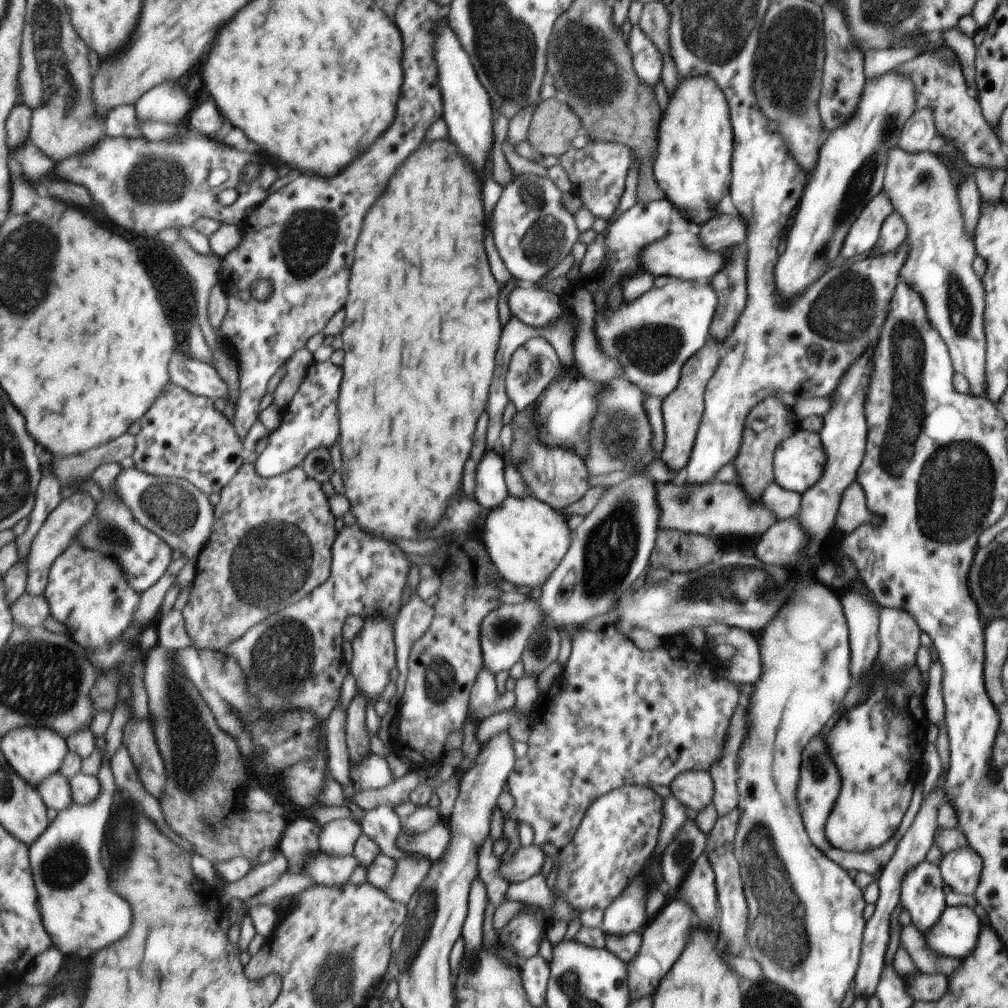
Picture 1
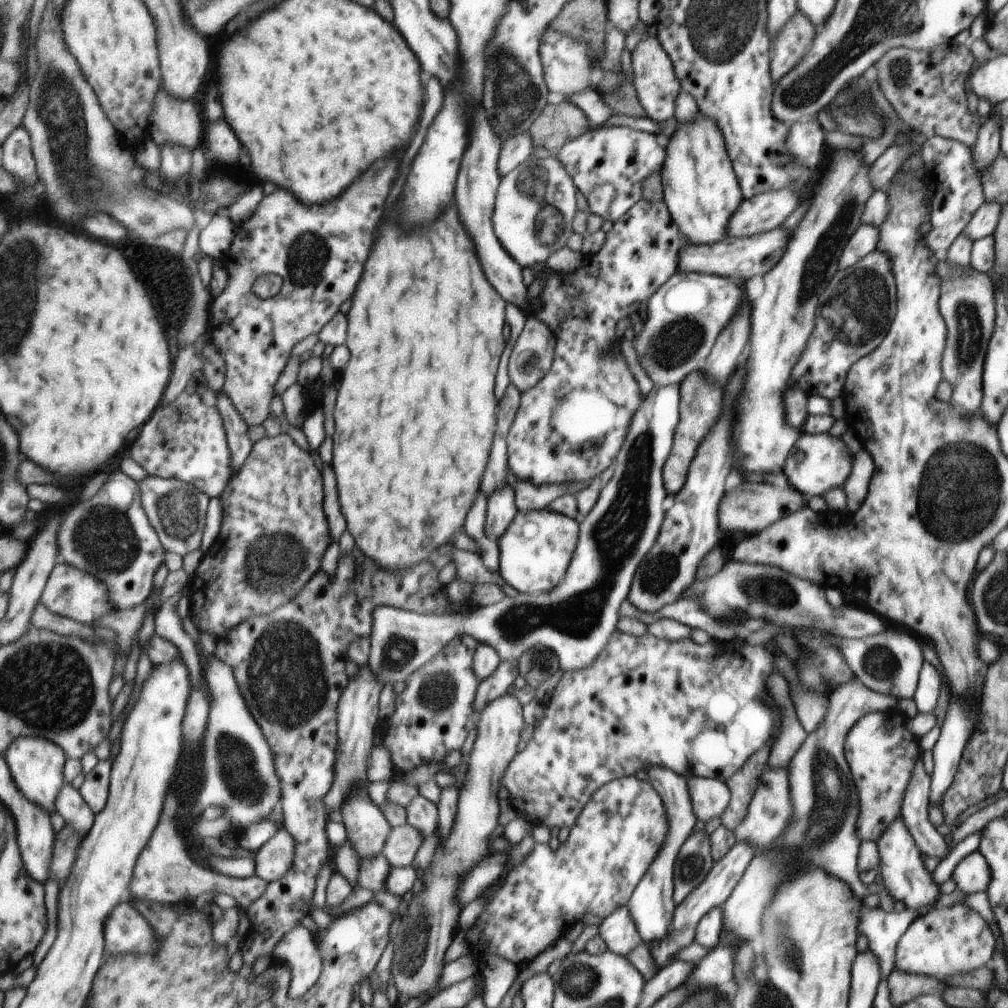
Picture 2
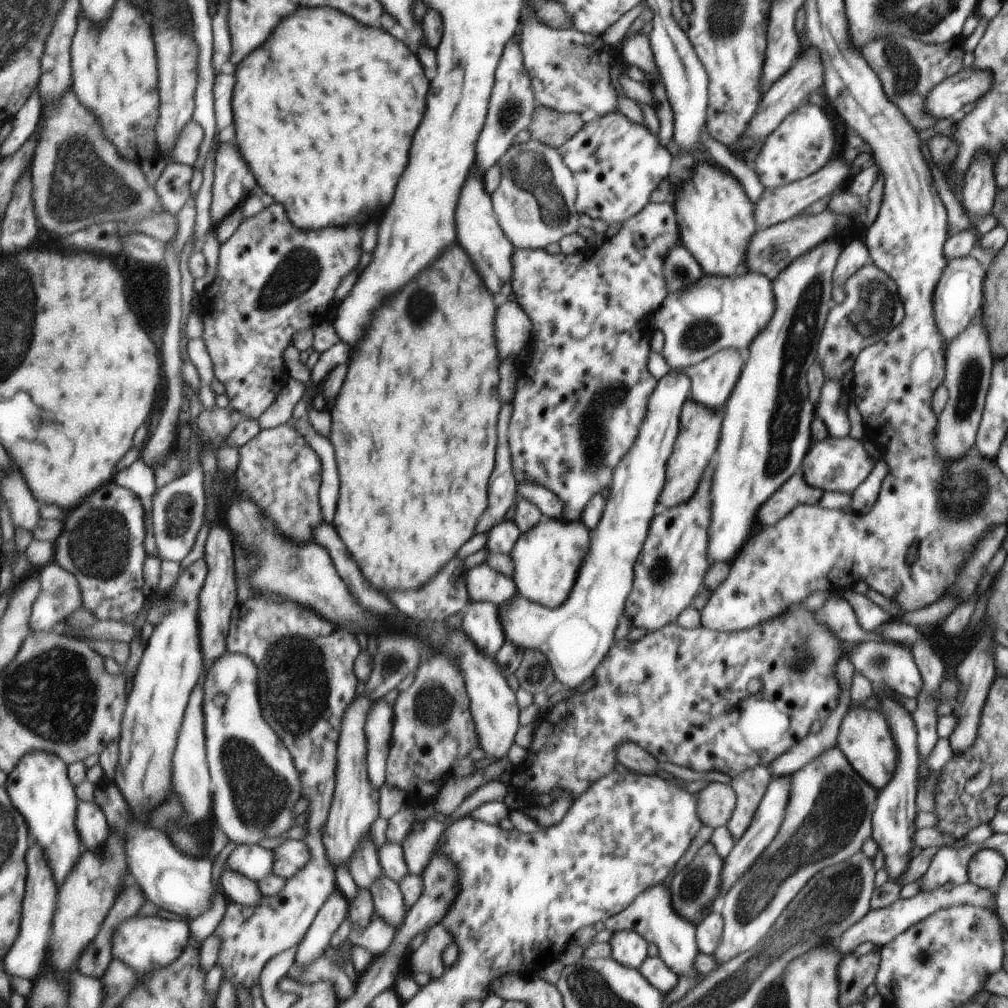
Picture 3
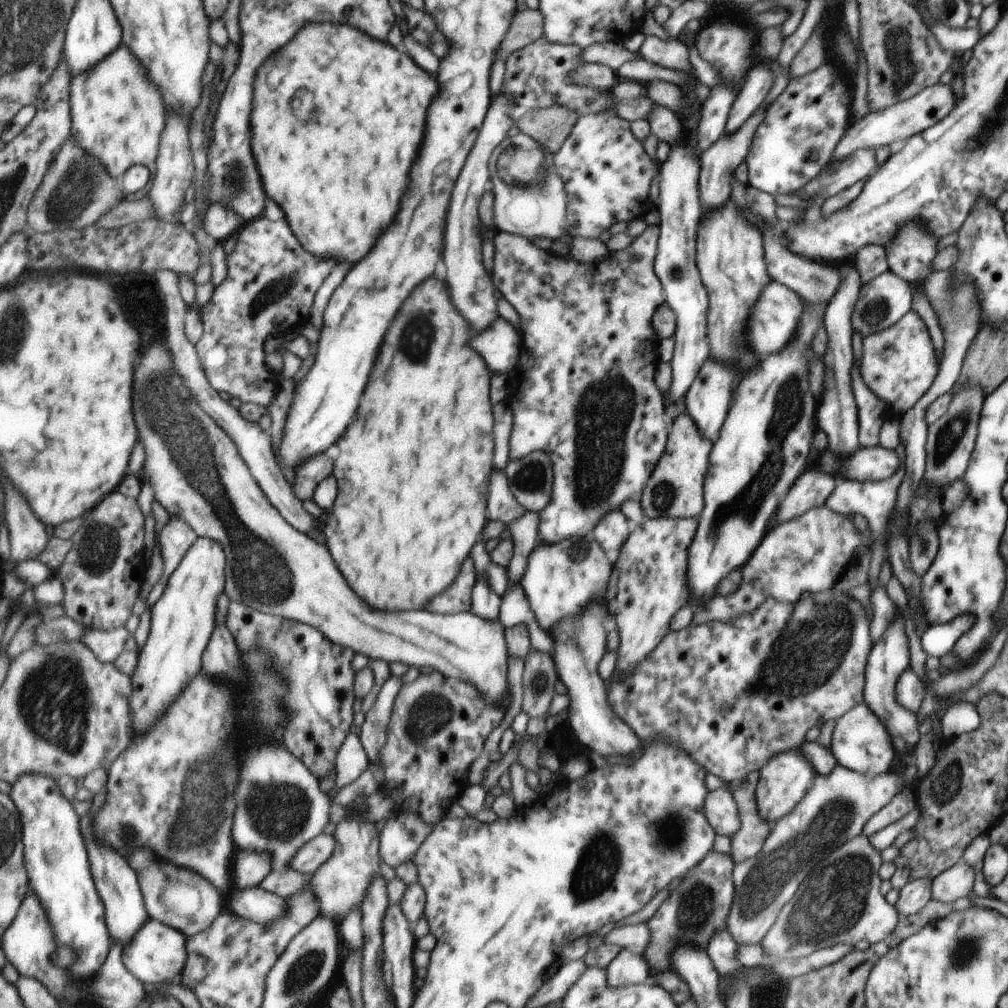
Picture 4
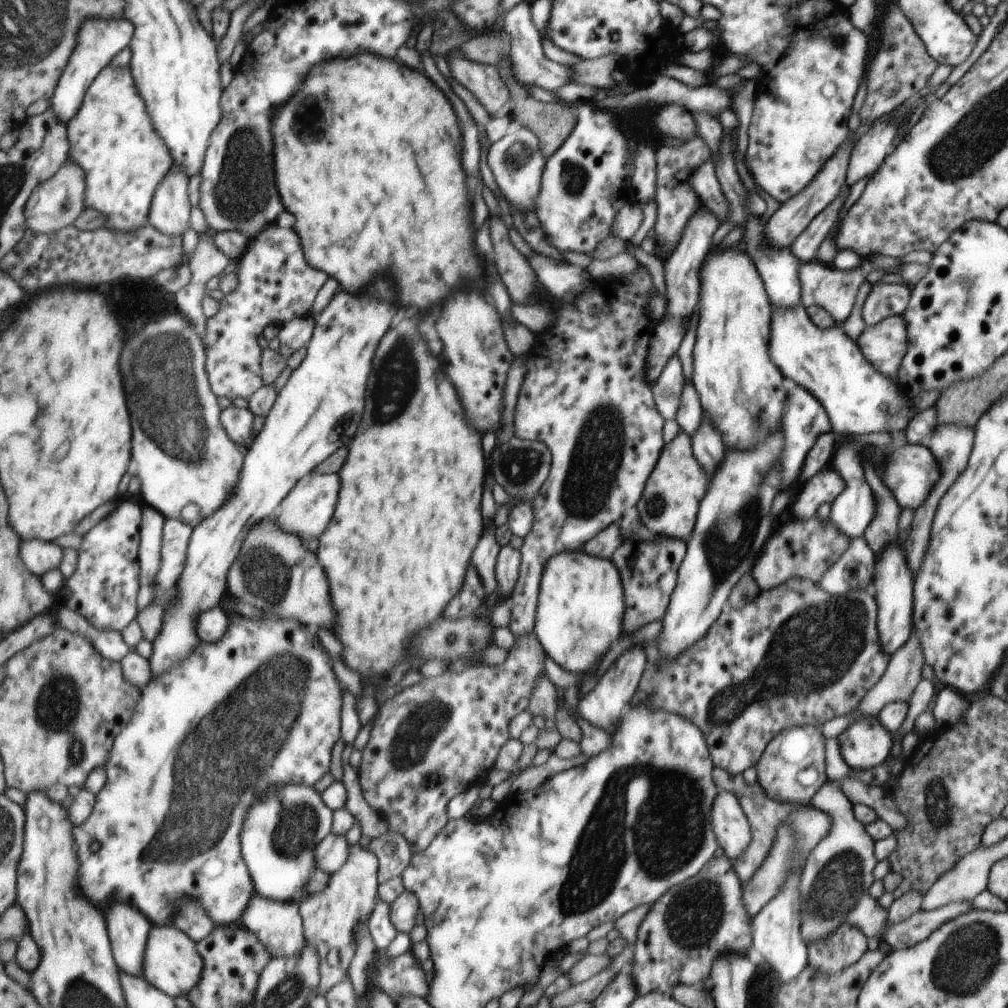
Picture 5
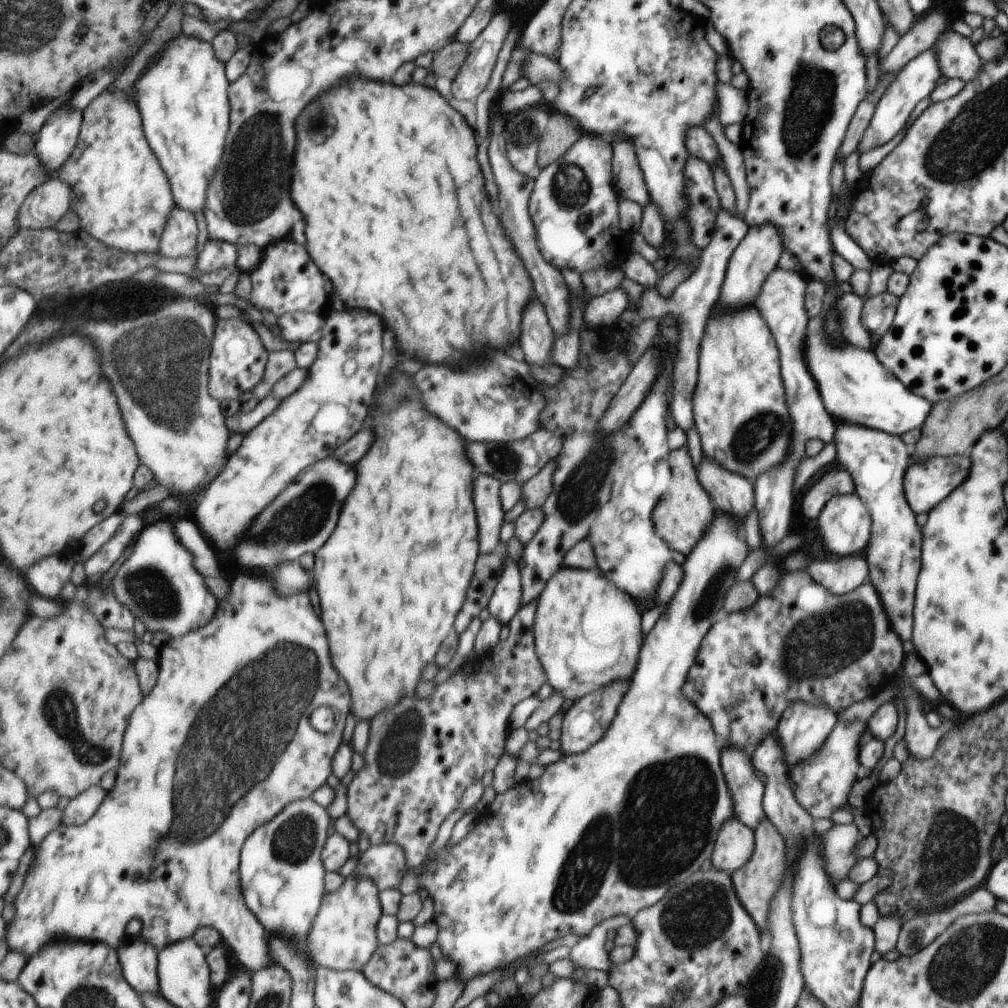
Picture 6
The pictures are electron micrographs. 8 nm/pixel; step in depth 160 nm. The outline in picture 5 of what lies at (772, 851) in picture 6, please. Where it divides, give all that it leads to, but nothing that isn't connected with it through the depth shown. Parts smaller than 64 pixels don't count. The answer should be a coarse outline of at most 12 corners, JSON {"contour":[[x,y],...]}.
{"contour":[[759,782],[743,786],[739,804],[752,842],[733,861],[751,884],[774,847],[780,824],[807,805],[773,801]]}

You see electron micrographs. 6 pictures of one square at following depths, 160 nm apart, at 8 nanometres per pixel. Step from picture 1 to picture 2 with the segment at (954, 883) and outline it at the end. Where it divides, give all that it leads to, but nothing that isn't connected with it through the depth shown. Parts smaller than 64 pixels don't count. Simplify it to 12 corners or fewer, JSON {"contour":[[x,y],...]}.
{"contour":[[978,850],[955,866],[951,878],[963,894],[985,892],[989,864]]}

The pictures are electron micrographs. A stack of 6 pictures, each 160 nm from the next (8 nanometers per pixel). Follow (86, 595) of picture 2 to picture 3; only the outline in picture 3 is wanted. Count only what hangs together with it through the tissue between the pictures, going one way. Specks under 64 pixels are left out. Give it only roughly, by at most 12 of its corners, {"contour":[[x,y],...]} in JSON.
{"contour":[[41,570],[32,632],[53,631],[84,606],[77,577]]}

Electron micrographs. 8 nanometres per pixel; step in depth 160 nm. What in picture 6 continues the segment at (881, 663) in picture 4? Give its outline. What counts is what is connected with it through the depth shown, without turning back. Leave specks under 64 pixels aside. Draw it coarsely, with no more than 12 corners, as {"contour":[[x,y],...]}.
{"contour":[[837,424],[837,462],[873,512],[863,552],[893,632],[910,640],[921,534],[901,437]]}

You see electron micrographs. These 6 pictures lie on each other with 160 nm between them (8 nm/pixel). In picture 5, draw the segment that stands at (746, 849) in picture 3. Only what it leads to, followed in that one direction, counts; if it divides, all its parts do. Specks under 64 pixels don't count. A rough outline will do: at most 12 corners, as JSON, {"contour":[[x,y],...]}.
{"contour":[[819,725],[785,728],[756,764],[773,801],[810,804],[826,782]]}

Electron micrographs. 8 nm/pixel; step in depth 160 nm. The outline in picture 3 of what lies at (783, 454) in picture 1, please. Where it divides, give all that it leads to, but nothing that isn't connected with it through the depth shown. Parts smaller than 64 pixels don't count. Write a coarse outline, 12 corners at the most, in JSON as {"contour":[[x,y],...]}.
{"contour":[[849,436],[813,440],[809,486],[849,495],[875,464]]}

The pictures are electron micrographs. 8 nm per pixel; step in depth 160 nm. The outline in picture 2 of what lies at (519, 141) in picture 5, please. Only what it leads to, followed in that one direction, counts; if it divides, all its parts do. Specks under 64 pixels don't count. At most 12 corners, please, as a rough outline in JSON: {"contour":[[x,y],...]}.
{"contour":[[555,158],[500,177],[493,230],[521,269],[565,246],[575,188]]}

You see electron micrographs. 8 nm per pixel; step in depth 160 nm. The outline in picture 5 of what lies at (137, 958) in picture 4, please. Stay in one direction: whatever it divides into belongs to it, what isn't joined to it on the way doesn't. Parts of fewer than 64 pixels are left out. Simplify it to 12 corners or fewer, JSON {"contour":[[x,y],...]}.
{"contour":[[152,926],[145,979],[171,998],[204,976],[197,942]]}

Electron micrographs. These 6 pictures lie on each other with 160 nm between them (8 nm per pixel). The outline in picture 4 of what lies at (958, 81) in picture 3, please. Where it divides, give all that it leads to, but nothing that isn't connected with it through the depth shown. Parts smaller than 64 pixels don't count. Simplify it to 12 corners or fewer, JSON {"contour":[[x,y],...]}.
{"contour":[[937,82],[871,111],[836,144],[830,163],[857,148],[903,142],[954,107]]}

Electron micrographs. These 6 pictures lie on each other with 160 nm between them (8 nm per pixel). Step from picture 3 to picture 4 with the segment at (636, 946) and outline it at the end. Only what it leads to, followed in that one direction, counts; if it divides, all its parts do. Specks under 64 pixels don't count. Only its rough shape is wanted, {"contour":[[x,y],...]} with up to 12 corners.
{"contour":[[622,948],[607,960],[610,987],[649,980],[643,953]]}

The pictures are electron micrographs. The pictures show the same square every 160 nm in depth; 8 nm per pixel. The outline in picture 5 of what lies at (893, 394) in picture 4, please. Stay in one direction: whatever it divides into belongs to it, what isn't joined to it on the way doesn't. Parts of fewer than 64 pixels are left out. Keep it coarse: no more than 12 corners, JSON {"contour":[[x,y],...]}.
{"contour":[[865,326],[856,344],[877,372],[897,383],[908,351],[907,326]]}

